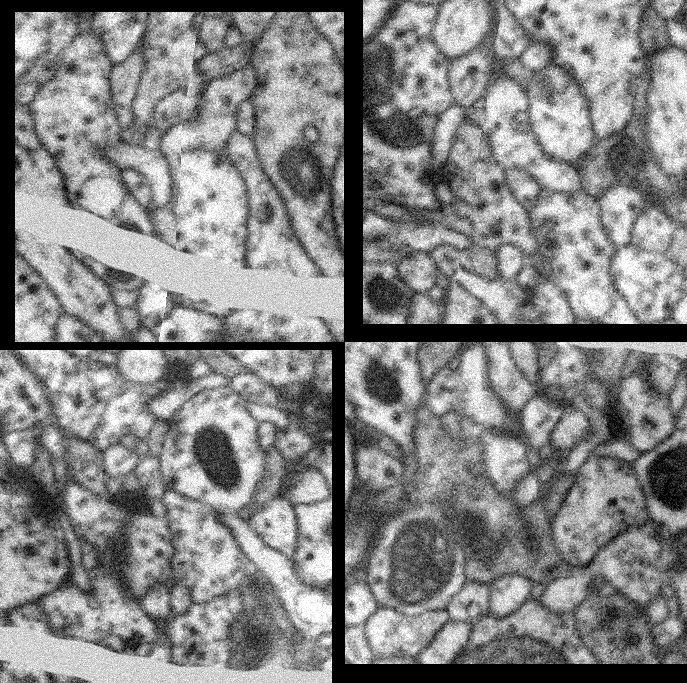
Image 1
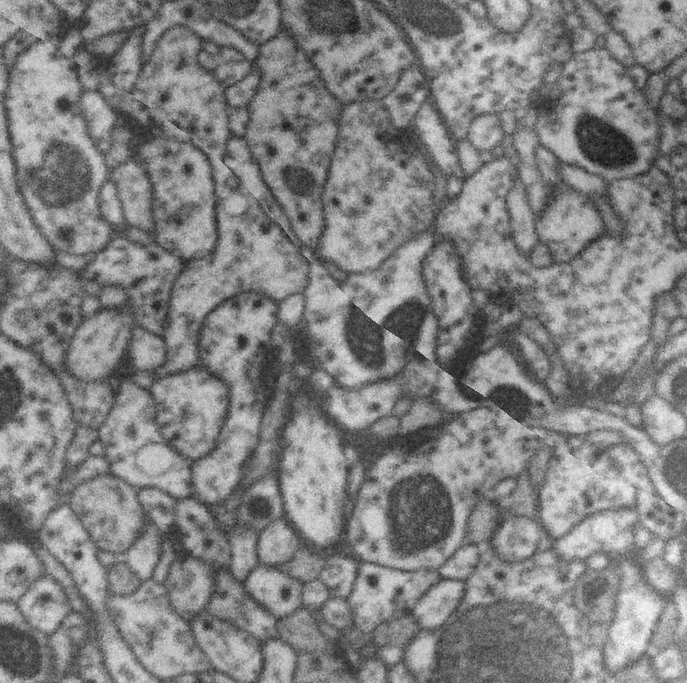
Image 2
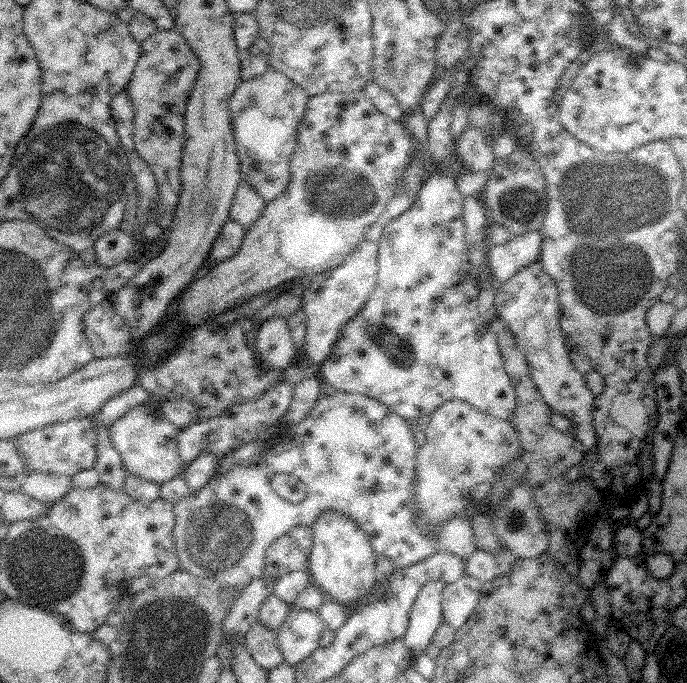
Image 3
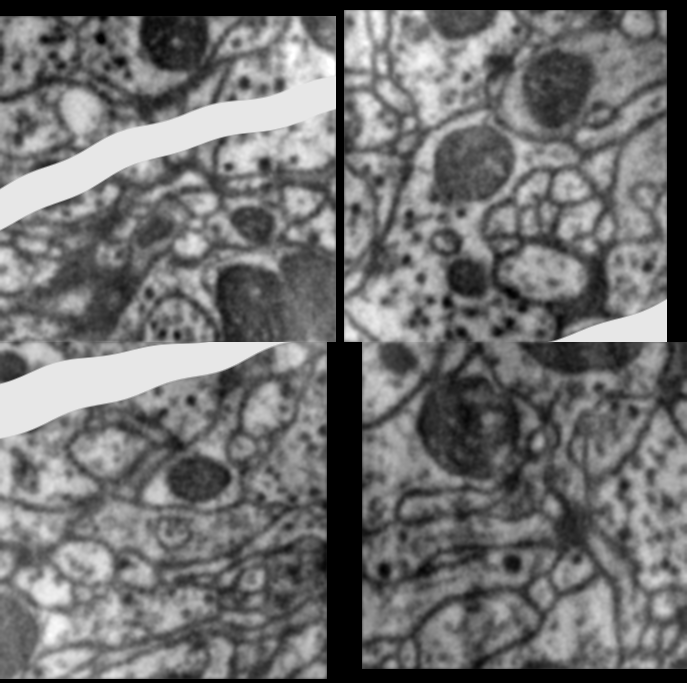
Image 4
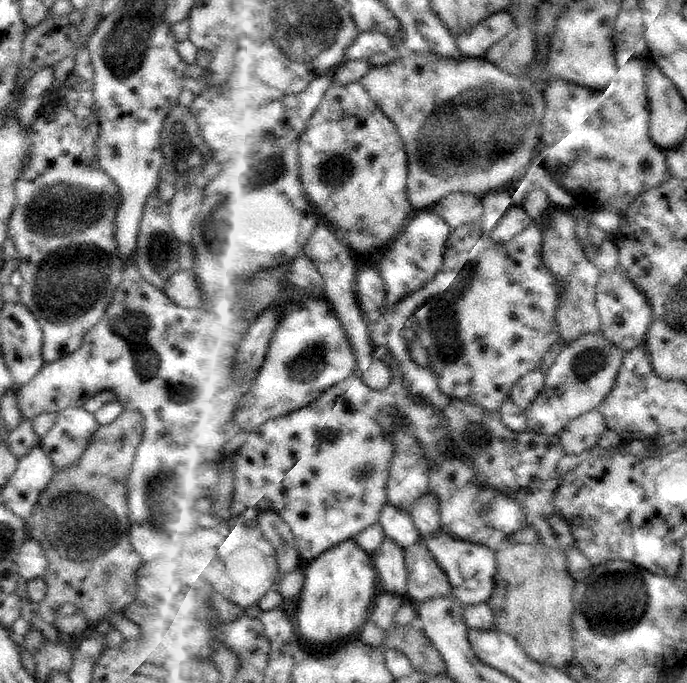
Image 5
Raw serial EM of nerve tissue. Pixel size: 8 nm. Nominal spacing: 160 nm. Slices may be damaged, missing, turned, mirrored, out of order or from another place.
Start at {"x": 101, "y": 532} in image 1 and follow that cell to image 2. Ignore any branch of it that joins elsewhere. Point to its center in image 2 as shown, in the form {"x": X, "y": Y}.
{"x": 438, "y": 140}

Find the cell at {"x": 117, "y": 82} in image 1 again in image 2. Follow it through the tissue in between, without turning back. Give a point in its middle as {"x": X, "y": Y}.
{"x": 100, "y": 122}

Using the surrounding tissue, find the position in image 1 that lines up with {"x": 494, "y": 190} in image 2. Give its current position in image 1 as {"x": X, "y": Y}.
{"x": 124, "y": 527}

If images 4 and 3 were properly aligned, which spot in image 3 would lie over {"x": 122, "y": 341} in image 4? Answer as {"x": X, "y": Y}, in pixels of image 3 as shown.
{"x": 585, "y": 51}

